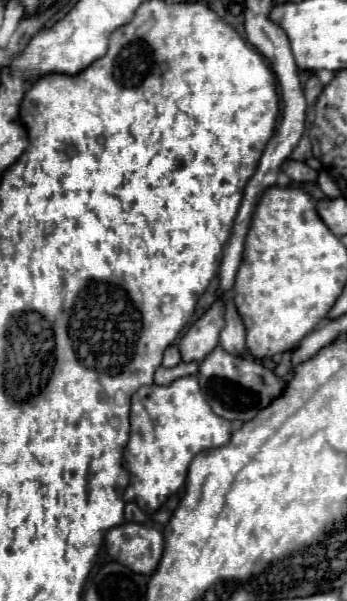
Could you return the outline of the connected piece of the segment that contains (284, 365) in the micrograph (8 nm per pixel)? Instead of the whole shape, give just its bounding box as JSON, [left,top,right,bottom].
[274,351,292,381]

